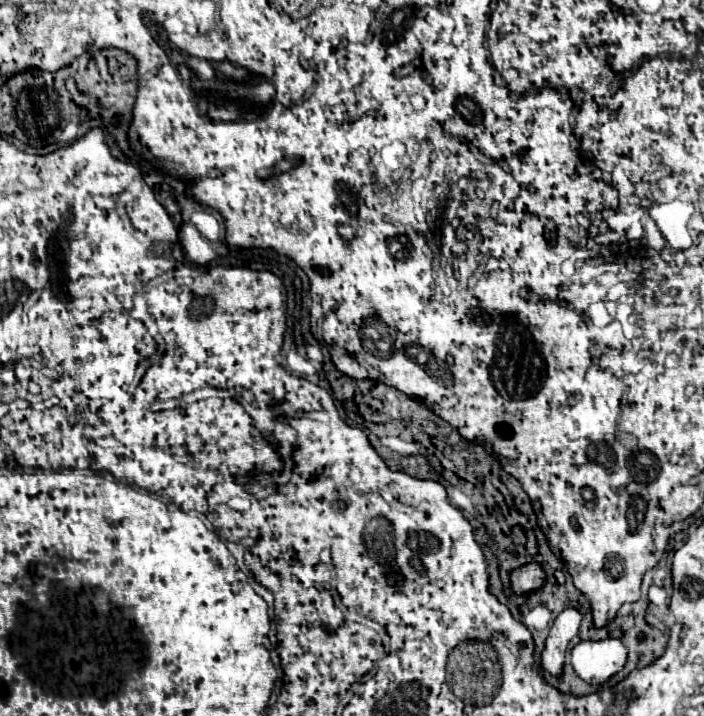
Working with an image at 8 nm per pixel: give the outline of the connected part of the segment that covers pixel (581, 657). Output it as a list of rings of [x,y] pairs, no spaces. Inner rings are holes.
[[[618,638],[598,642],[580,642],[572,648],[570,660],[574,672],[592,686],[606,684],[626,664],[626,646]]]

